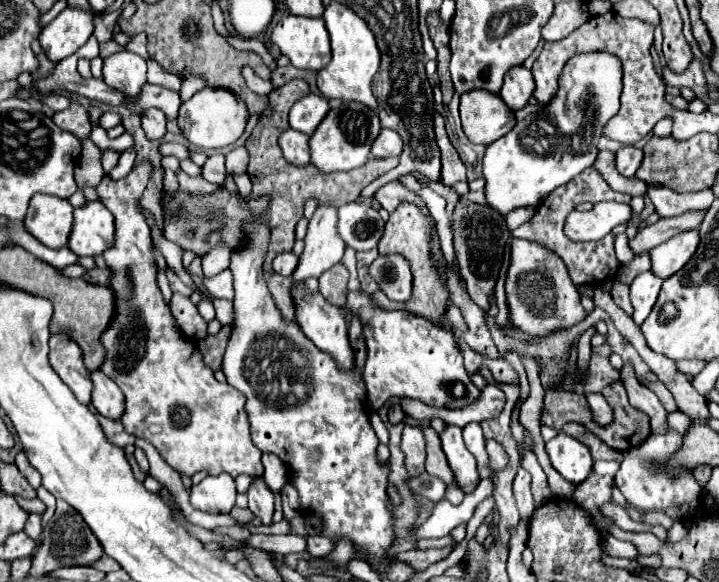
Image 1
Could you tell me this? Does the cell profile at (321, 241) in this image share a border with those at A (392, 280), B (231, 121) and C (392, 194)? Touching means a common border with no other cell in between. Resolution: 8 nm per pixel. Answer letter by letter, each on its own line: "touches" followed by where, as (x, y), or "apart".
A: apart
B: apart
C: apart

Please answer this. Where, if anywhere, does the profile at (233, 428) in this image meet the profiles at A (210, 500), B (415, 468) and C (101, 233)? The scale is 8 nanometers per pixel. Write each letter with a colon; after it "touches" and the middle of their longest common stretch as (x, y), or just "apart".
A: touches (221, 473)
B: apart
C: touches (114, 224)

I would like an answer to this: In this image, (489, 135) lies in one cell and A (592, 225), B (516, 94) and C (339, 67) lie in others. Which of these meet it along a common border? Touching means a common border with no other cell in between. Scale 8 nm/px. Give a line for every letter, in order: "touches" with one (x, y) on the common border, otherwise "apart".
A: apart
B: touches (505, 102)
C: apart

